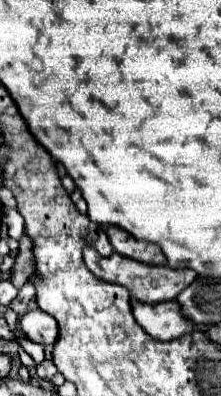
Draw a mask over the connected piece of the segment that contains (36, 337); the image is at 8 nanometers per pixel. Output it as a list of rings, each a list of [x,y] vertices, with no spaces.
[[[29,311],[21,317],[21,331],[29,341],[53,345],[57,339],[57,321],[45,311]]]

